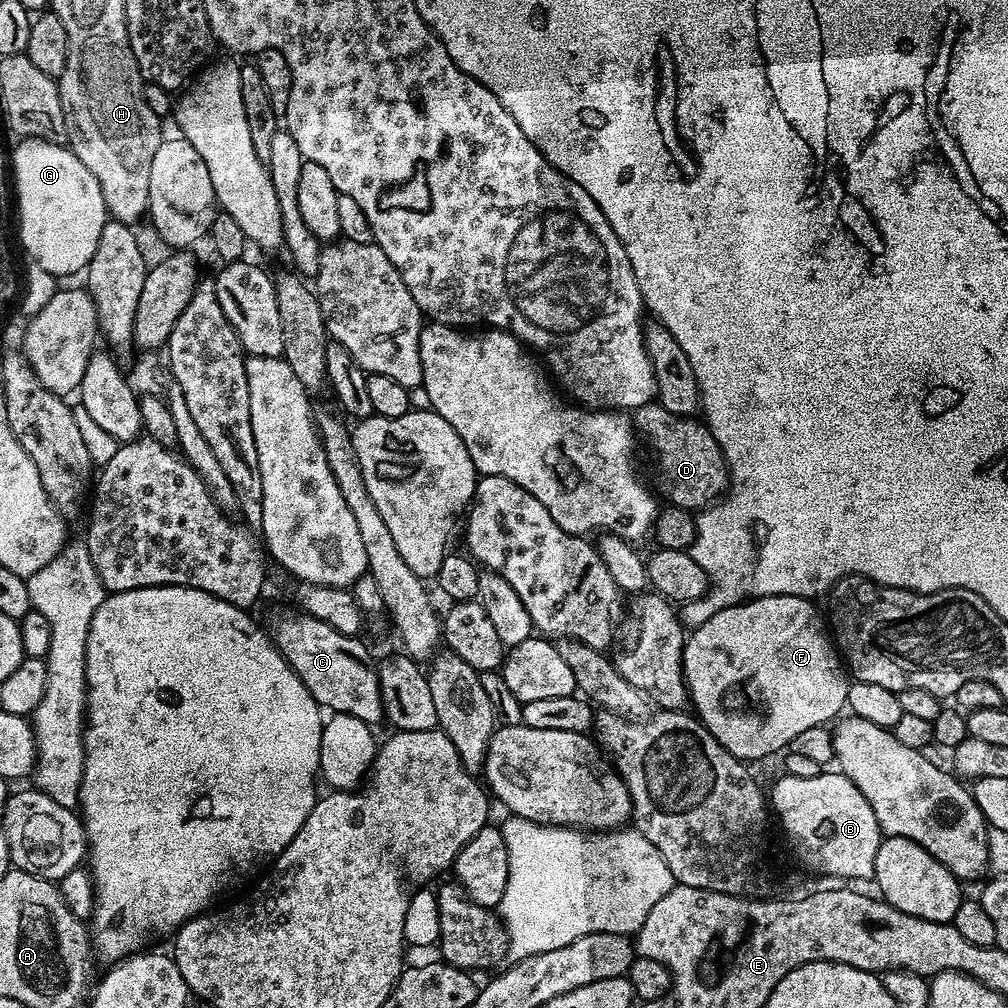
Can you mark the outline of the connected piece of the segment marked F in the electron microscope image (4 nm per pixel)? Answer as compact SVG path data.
M762 596L749 598L741 603L732 604L728 608L718 610L702 626L691 629L684 646L684 682L688 686L691 707L695 715L708 727L710 734L724 747L731 756L736 756L742 762L760 760L763 756L772 756L775 752L783 753L792 745L798 734L810 730L810 726L827 725L828 720L835 721L845 711L848 702L849 673L842 663L842 657L830 635L829 625L825 617L815 608L811 599L802 596Z

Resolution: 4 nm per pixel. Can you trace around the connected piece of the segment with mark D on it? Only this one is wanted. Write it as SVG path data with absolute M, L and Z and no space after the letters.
M653 402L635 409L634 427L643 439L644 436L648 439L656 455L656 468L660 471L659 495L664 495L669 505L703 510L725 495L730 484L728 463L707 423L691 416L670 414L659 402Z

